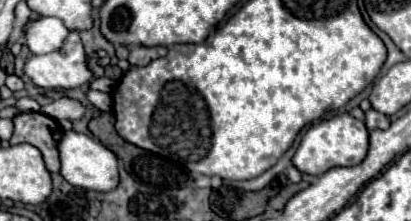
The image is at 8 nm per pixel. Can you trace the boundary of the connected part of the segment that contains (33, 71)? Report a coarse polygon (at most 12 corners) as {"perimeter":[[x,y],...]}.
{"perimeter":[[80,35],[60,51],[28,57],[24,75],[42,89],[88,85]]}

